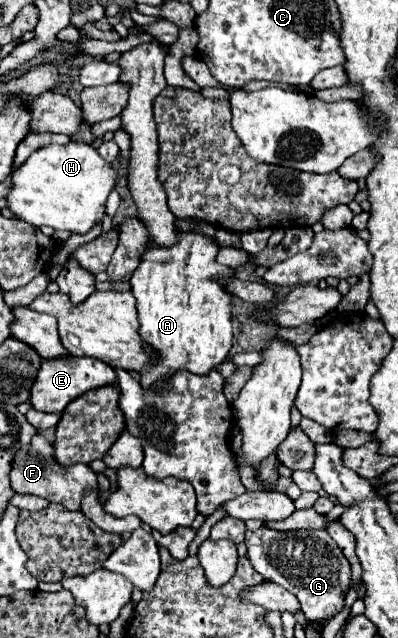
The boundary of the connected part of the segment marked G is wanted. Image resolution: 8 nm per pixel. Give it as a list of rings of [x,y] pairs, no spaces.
[[[258,528],[256,532],[246,532],[244,540],[248,548],[248,560],[260,572],[268,582],[276,582],[284,586],[288,592],[292,592],[302,606],[302,612],[308,620],[322,620],[322,618],[332,618],[344,608],[344,598],[342,592],[346,586],[350,586],[350,562],[344,558],[342,550],[338,544],[330,538],[326,530],[288,530],[288,532],[278,532],[272,528]]]

